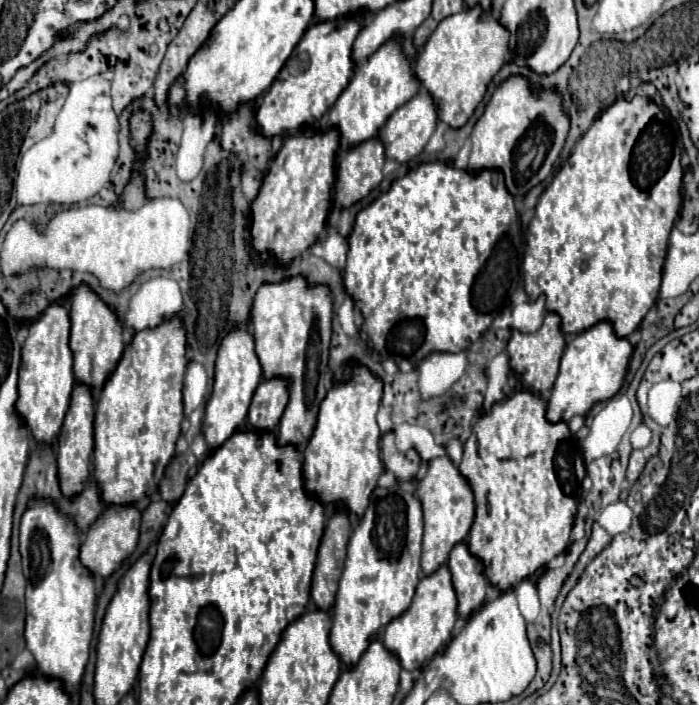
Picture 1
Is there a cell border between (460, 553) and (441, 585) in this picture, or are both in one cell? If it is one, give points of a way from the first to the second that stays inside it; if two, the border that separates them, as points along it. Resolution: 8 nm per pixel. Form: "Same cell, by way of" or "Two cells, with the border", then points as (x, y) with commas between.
Two cells, with the border (447, 564), (448, 569), (451, 573), (451, 580), (454, 586), (454, 591), (456, 592), (457, 614), (459, 615), (459, 617)

